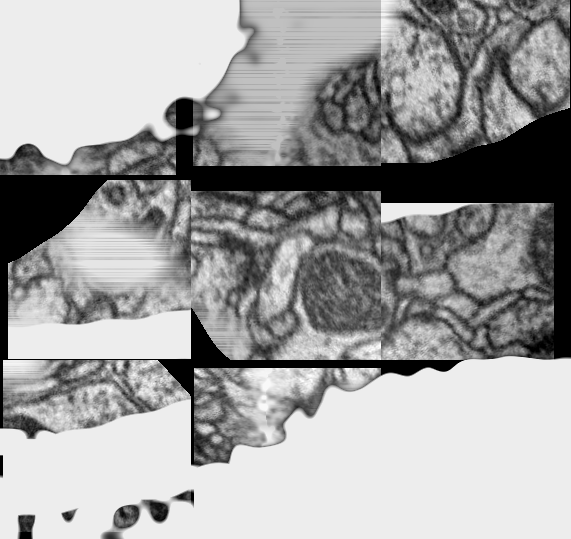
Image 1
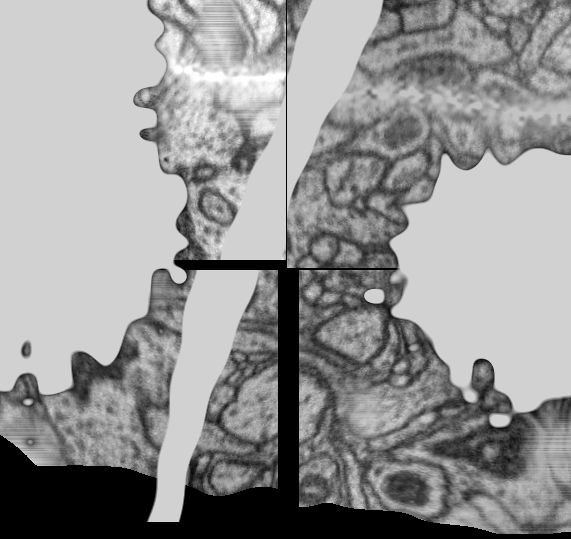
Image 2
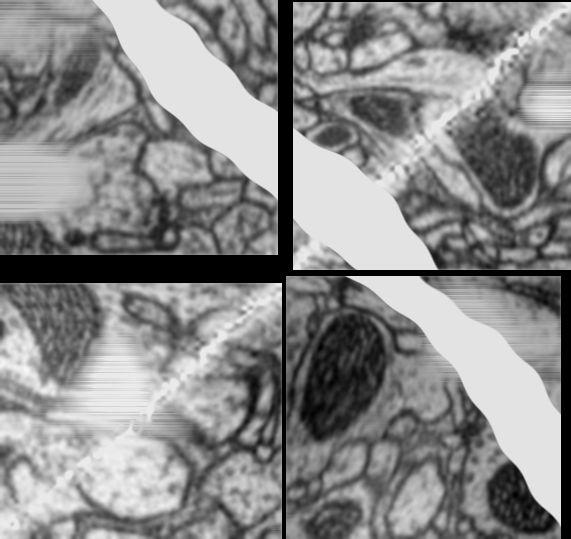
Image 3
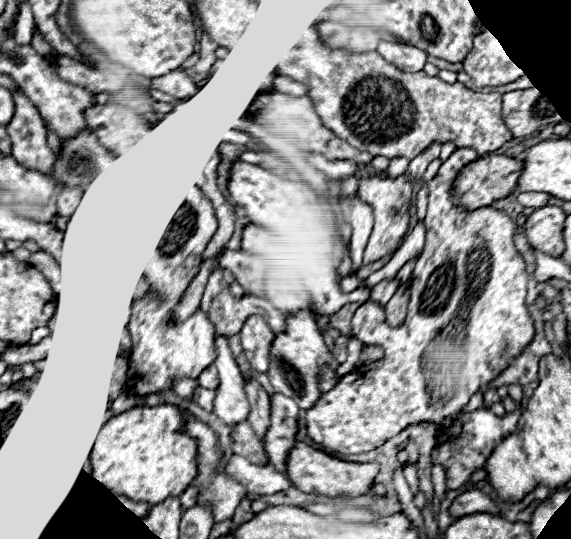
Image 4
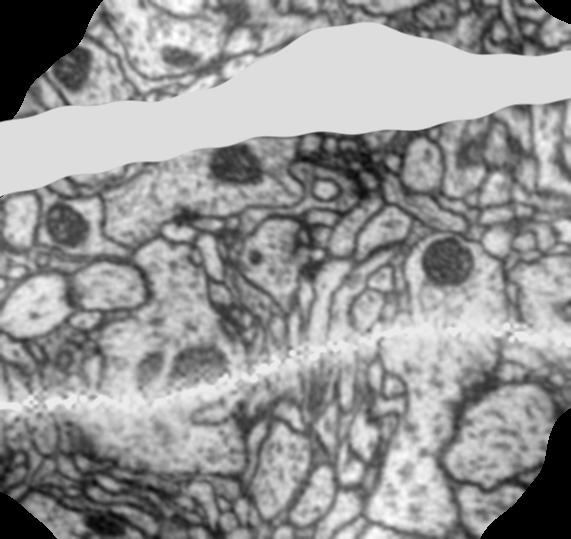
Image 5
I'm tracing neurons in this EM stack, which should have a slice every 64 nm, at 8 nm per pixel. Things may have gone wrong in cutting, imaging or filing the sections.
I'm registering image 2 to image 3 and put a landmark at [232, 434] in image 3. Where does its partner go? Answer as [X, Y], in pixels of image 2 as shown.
[363, 363]

